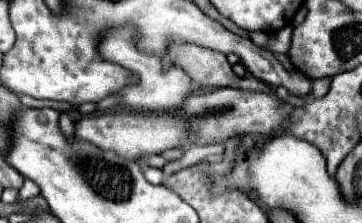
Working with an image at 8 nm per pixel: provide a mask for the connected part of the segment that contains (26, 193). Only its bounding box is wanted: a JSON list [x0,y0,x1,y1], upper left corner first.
[18,179,38,203]

